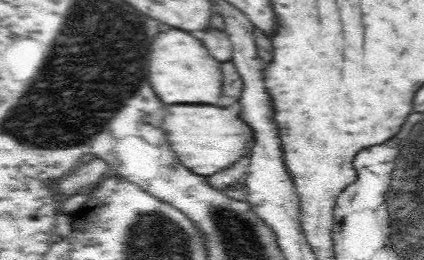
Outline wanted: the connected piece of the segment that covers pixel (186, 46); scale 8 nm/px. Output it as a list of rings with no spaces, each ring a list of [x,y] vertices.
[[[168,29],[158,33],[150,43],[148,81],[163,104],[208,103],[216,106],[220,97],[220,79],[220,63],[214,61],[204,49],[204,44],[190,33]]]

